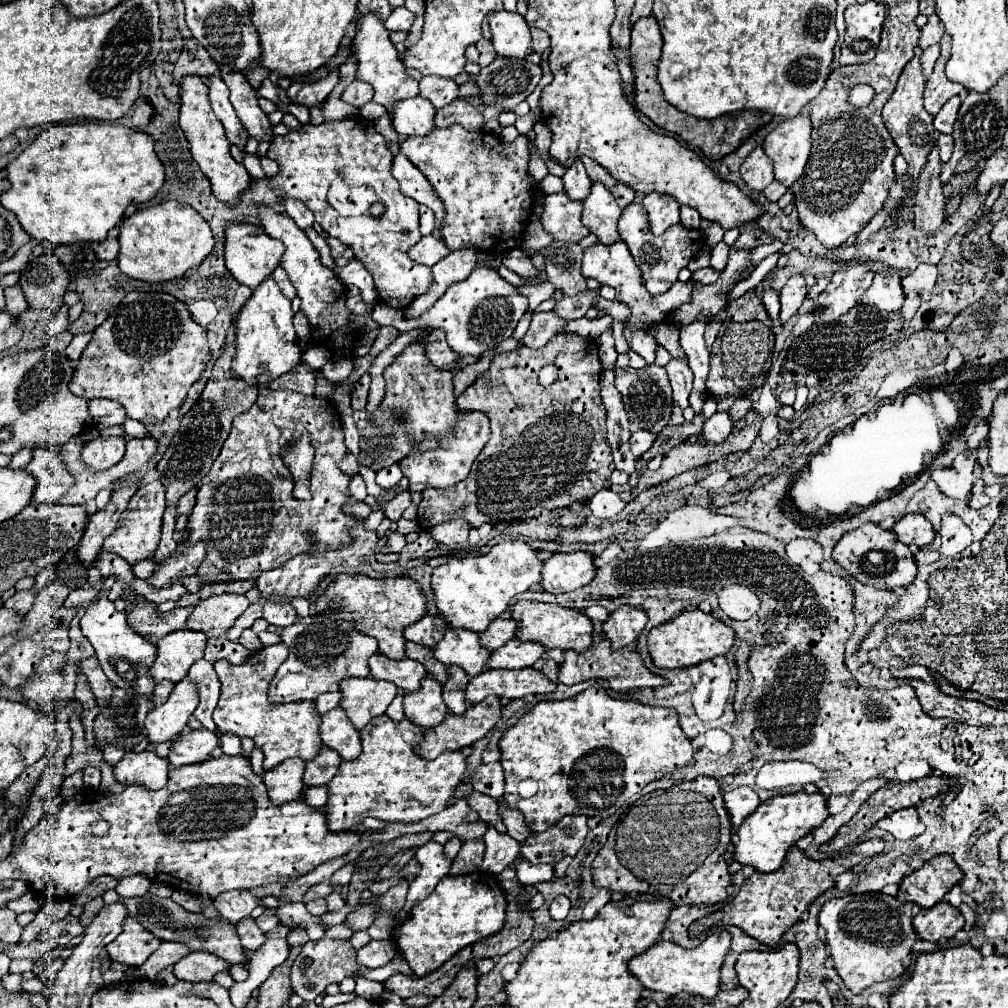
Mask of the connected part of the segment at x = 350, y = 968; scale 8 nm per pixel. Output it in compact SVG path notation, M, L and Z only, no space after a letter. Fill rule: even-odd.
M324 937L320 941L308 941L290 969L292 989L306 1003L322 995L330 983L340 983L344 977L356 977L356 975L360 975L360 965L356 961L356 949L350 945L348 939L330 939L330 937Z

